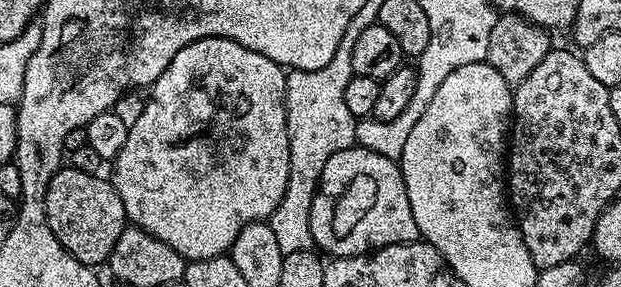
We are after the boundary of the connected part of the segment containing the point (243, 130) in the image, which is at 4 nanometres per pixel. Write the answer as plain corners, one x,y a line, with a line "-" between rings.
226,36
183,46
148,89
143,114
129,126
127,142
111,164
111,183
123,198
128,223
167,242
190,261
224,255
242,224
268,219
282,201
290,170
286,75
282,65

